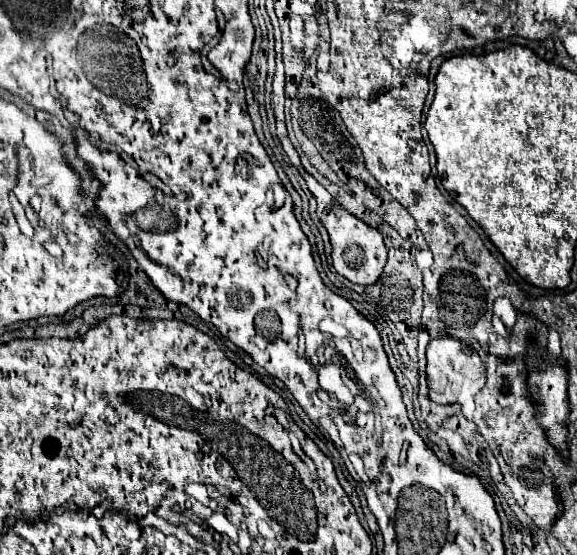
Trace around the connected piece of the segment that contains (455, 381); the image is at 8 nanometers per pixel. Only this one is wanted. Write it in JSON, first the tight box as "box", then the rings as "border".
{"box":[426,336,486,404],"border":[[[452,336],[434,338],[426,348],[426,358],[428,358],[426,374],[428,374],[430,400],[436,404],[454,404],[462,396],[474,396],[482,390],[486,382],[486,370],[478,352]]]}

